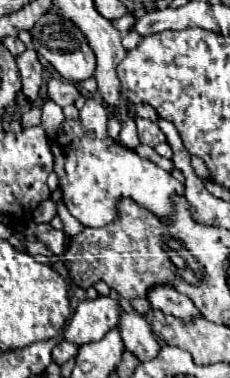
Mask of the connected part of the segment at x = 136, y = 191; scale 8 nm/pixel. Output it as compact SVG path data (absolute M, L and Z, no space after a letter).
M89 98L79 112L79 120L67 120L63 124L63 134L51 140L65 206L81 224L101 228L117 218L117 200L129 196L155 216L167 220L171 216L171 194L183 194L183 184L151 160L139 158L133 150L115 144L105 132L107 118L109 112L103 102Z

